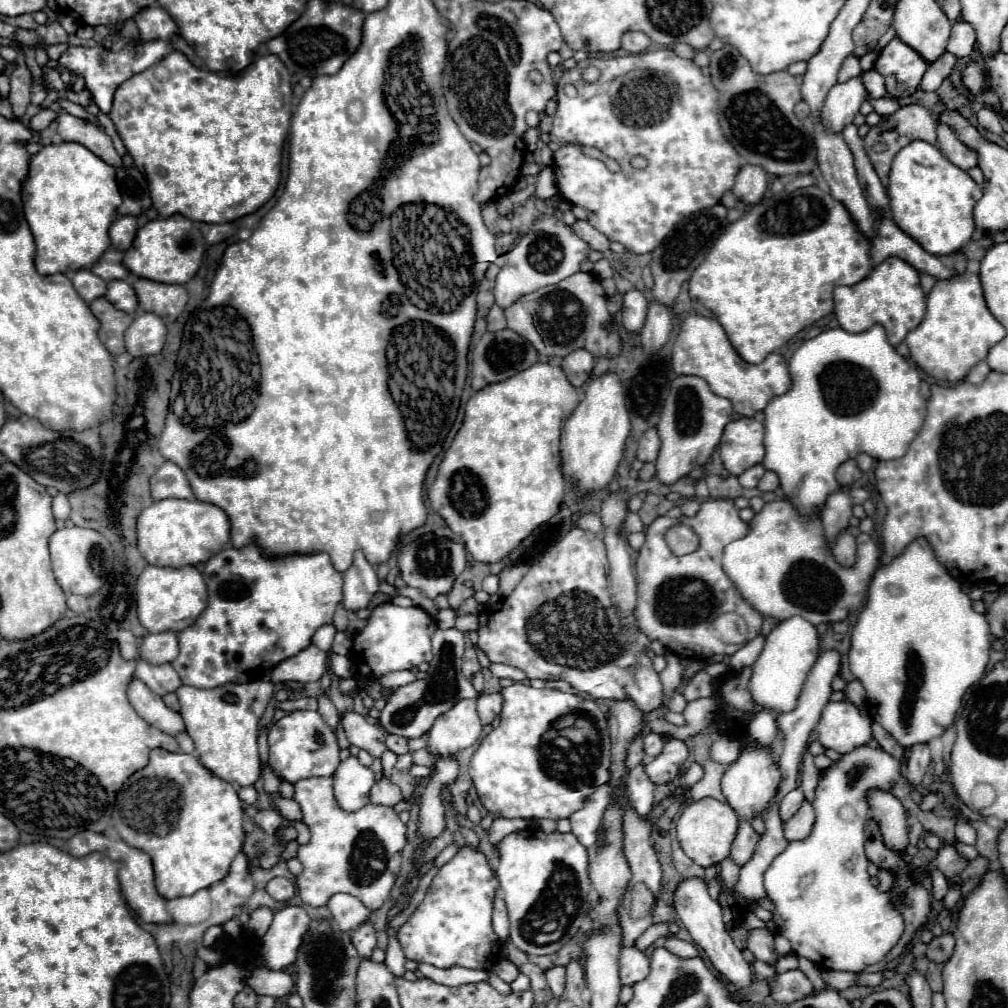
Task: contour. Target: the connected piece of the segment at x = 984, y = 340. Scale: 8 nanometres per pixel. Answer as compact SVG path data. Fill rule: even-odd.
M955 275L949 281L937 281L927 295L927 315L921 325L907 333L905 343L911 359L939 381L959 383L969 369L983 361L993 345L1005 337L1003 325L989 313L977 275Z

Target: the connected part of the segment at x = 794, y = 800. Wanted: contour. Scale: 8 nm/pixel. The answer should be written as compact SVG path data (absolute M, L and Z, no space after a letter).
M799 787L795 791L791 791L789 795L785 795L785 799L779 805L781 819L789 821L789 817L793 817L793 813L797 813L797 809L801 807L801 801L805 801L805 797L803 797L803 791Z

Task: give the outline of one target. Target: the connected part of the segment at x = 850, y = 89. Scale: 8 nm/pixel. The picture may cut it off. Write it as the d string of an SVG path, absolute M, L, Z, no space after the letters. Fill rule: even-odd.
M861 77L849 79L847 83L837 83L829 91L821 107L821 123L825 125L825 129L833 129L833 133L839 133L845 125L851 125L865 97L867 91L861 83Z

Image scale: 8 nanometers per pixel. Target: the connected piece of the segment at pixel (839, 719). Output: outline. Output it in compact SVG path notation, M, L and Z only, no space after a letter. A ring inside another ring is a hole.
M831 701L817 725L817 741L837 753L849 753L873 739L871 725L871 717L863 715L851 701Z

